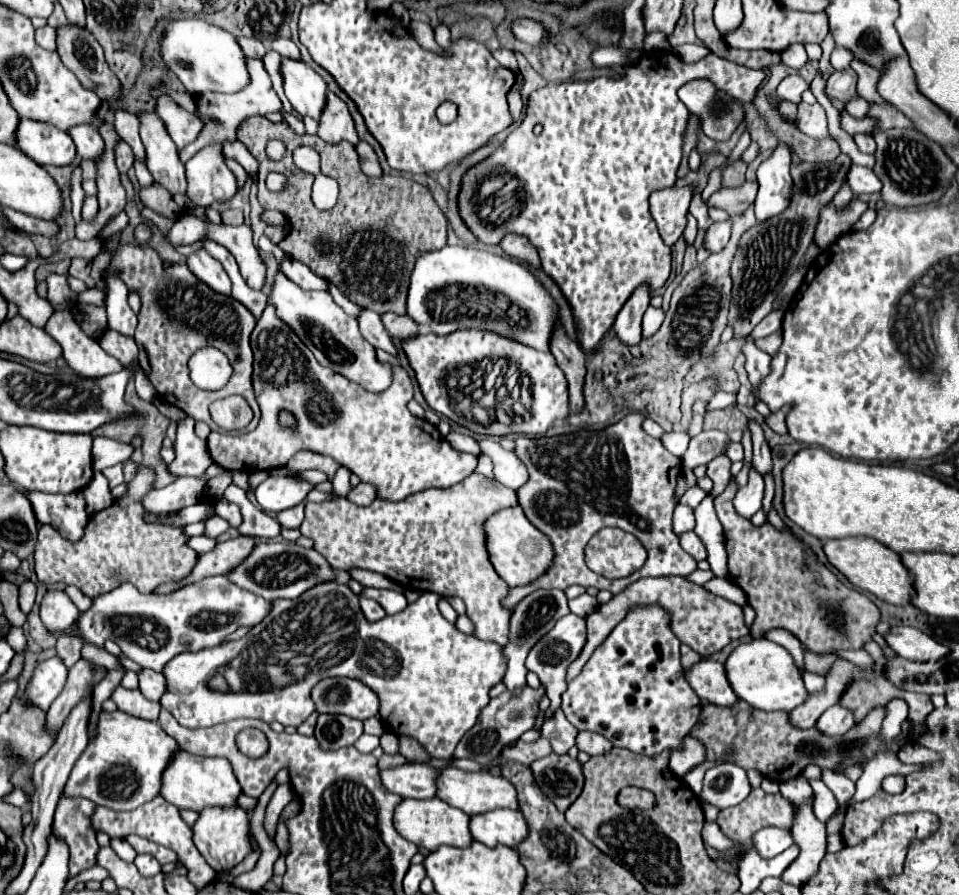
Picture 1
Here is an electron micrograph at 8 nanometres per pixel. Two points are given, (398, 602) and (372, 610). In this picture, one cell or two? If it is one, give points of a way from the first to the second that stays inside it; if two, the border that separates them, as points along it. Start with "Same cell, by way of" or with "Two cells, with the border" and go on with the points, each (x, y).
Two cells, with the border (360, 596), (367, 597), (368, 599), (377, 601), (386, 610), (387, 614)

